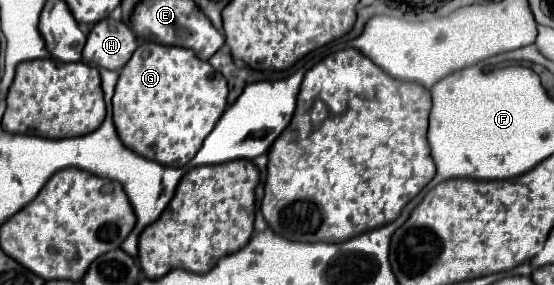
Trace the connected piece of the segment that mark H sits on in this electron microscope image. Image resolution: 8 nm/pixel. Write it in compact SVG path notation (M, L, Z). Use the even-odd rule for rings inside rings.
M108 17L92 27L82 51L82 61L110 71L120 71L136 47L138 41L132 29L124 21L114 21Z

